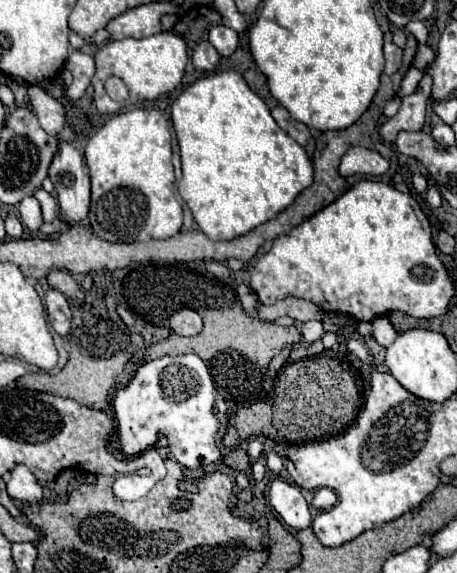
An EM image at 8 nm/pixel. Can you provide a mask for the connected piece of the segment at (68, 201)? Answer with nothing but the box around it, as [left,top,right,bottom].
[49,141,89,221]

